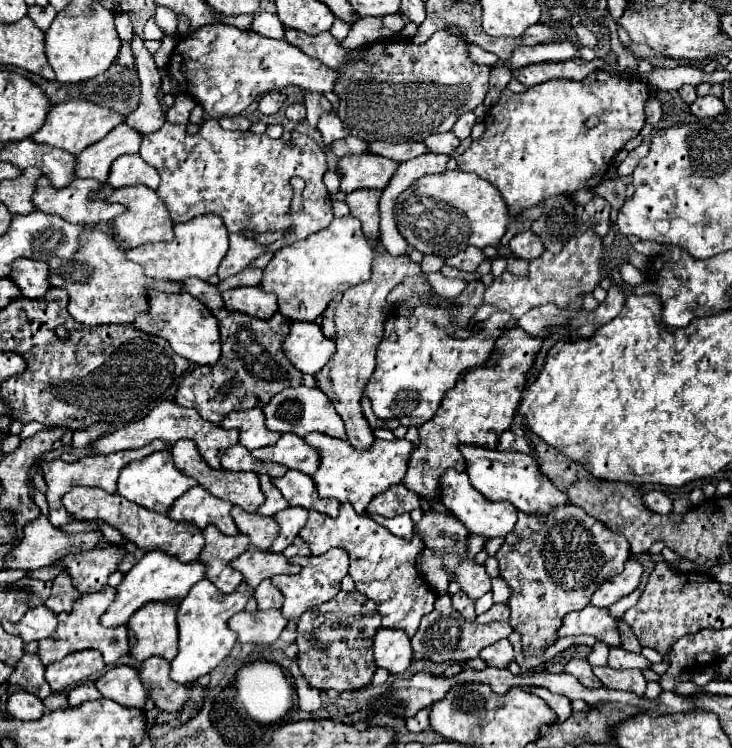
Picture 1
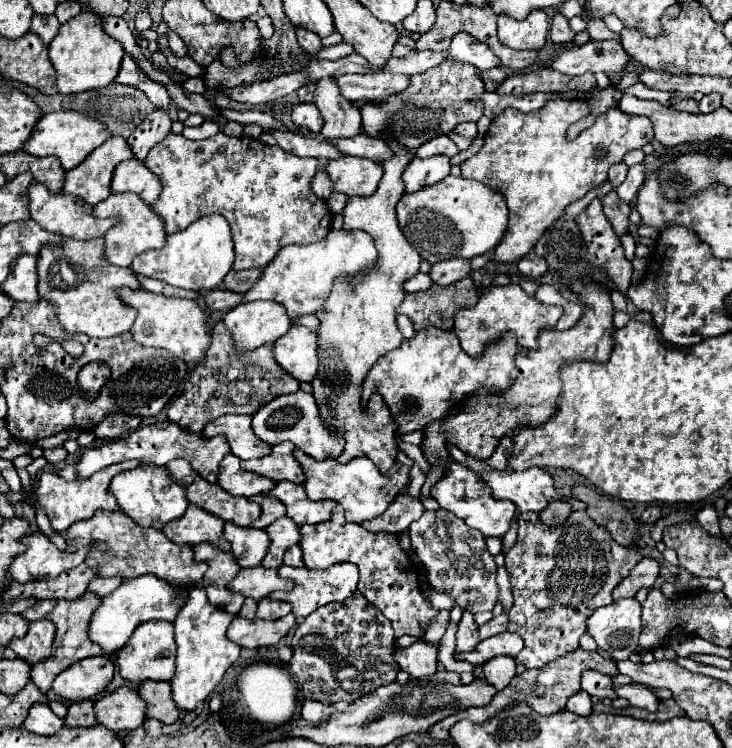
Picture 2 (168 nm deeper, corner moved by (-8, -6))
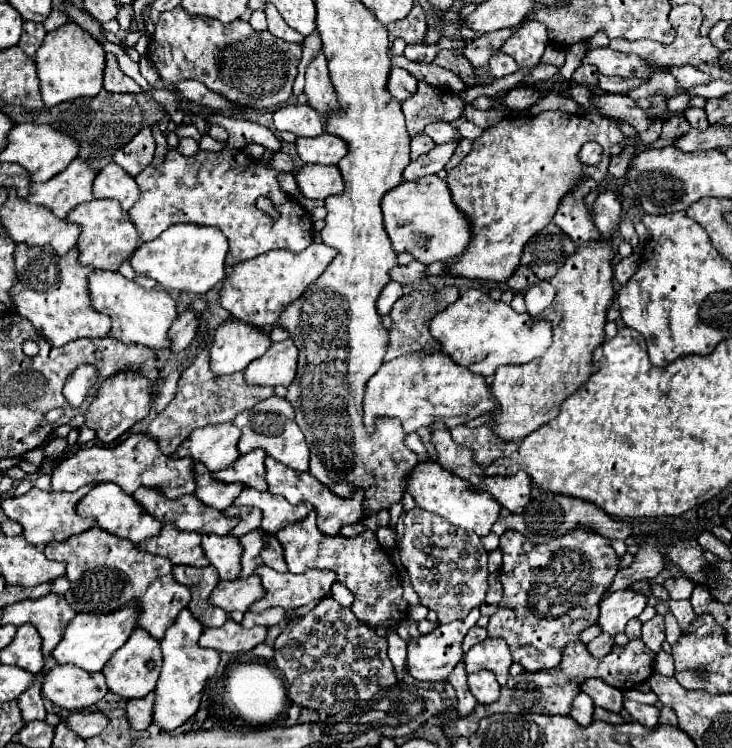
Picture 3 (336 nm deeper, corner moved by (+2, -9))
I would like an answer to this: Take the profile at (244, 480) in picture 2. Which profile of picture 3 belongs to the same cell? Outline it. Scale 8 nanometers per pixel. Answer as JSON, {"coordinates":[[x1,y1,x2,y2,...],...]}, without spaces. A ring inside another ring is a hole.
{"coordinates":[[198,465,198,469,194,467,196,473,196,491,194,495,208,507,214,507,218,511,224,511,226,507,232,505,232,501,240,495,240,491,244,489,240,483,214,483,212,473,202,469]]}

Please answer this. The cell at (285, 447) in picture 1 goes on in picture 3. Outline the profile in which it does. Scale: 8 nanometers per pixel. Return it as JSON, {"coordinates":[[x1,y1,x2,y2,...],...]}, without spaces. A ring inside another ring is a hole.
{"coordinates":[[250,451,240,455,228,469,212,473,216,481,222,483,242,483,246,487,254,487,258,491,266,491,266,469,264,469,266,451]]}

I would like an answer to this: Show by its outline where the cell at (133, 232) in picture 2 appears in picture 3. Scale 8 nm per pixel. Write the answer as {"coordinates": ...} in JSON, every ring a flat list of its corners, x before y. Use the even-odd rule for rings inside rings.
{"coordinates":[[92,199,88,203,82,203,68,213,66,221,80,225,82,231,80,231,80,237,76,243,78,251,80,251,78,261,82,265,90,265,94,269,118,271,120,263,124,259,128,259,134,253,134,249,140,245,136,227,130,223,128,213,122,211,114,199]]}

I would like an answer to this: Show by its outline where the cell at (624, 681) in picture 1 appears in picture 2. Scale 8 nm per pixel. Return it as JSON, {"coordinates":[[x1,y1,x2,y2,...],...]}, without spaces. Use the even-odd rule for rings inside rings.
{"coordinates":[[622,684,622,686,614,686,614,692,622,698,626,698,632,706,638,708,646,708,646,710,656,710,658,708,658,698,654,696,654,692,650,688,646,688,644,684]]}

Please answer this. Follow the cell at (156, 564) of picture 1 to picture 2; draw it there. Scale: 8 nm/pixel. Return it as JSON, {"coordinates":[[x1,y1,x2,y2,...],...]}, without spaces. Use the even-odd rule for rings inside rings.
{"coordinates":[[142,574,138,578,124,580,110,596,102,598,100,608,94,612,94,616,90,620,88,636,104,648,106,656,110,656,110,654,118,652,128,642,128,638,132,636,132,632,136,630,138,624,148,622,148,620,174,622,176,614,180,612,180,608,186,602,186,596,190,594,190,590,192,588,168,584,166,580,162,580,154,574]]}

